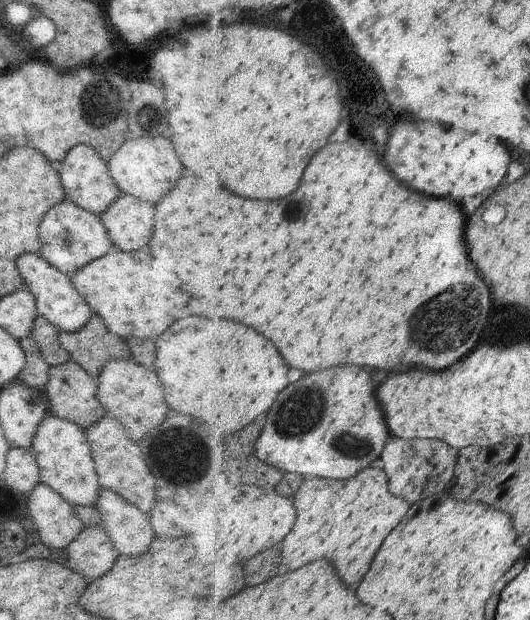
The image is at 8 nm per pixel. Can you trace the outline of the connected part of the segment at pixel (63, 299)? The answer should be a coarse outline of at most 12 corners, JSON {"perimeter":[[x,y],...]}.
{"perimeter":[[39,254],[16,265],[39,316],[66,333],[92,315],[70,274]]}

